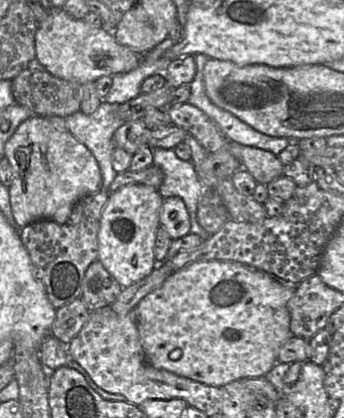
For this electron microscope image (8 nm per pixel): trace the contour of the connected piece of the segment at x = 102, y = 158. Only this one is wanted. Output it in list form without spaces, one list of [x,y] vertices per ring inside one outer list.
[[[103,101],[91,115],[78,111],[66,117],[43,117],[57,128],[69,131],[90,150],[100,167],[101,190],[105,191],[109,191],[110,184],[117,176],[111,161],[112,153],[116,148],[113,135],[125,123],[118,115],[118,105]]]

